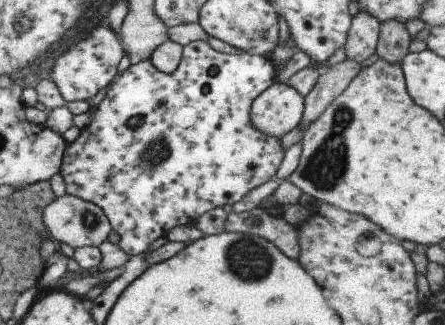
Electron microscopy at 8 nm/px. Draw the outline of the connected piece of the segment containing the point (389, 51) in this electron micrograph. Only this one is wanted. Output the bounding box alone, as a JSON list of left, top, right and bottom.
[376,20,410,65]

